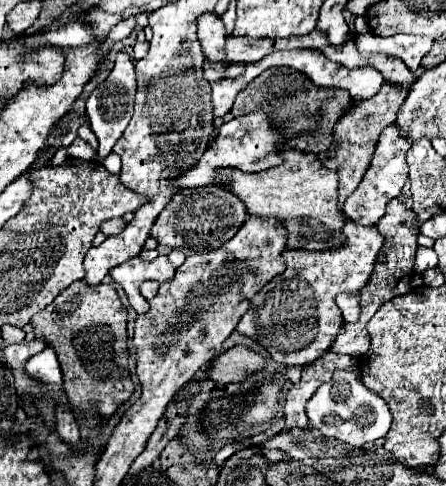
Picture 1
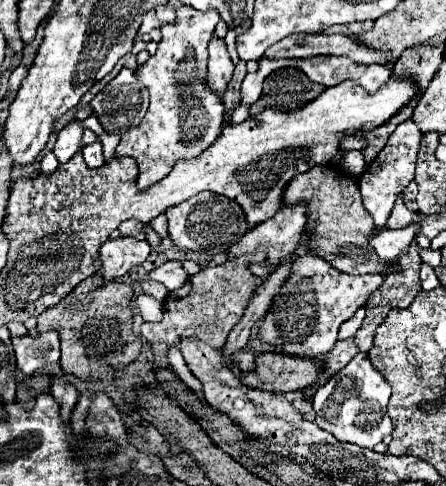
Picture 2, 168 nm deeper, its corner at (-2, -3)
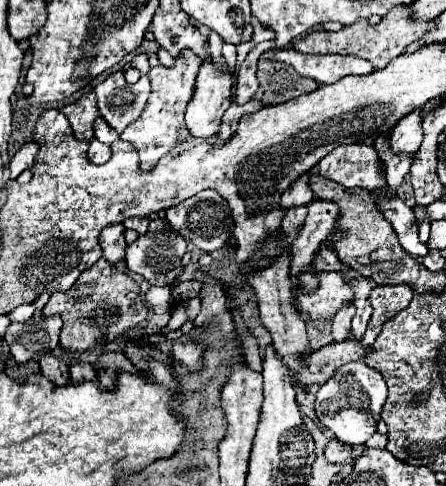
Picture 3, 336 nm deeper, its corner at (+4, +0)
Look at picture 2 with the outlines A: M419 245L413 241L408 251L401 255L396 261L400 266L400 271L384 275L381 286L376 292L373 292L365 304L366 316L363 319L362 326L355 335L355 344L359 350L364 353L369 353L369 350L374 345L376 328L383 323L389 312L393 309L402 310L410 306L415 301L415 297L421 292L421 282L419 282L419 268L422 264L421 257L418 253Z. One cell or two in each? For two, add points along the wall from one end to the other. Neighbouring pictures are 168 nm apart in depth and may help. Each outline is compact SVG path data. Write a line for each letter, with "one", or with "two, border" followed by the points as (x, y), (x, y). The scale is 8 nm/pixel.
A: one

